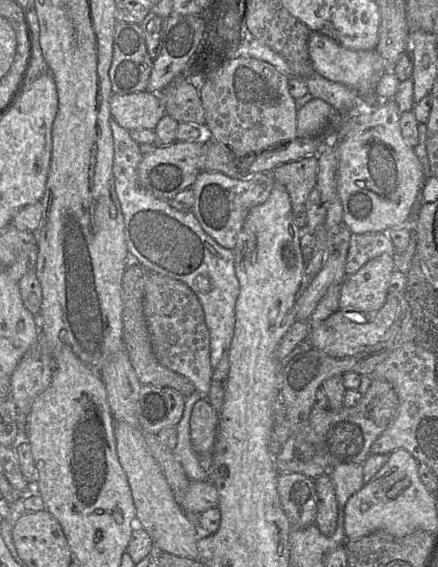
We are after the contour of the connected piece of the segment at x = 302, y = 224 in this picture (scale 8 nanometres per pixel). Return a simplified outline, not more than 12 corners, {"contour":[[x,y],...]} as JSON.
{"contour":[[318,154],[271,173],[289,194],[294,223],[307,225],[306,201],[316,188]]}

